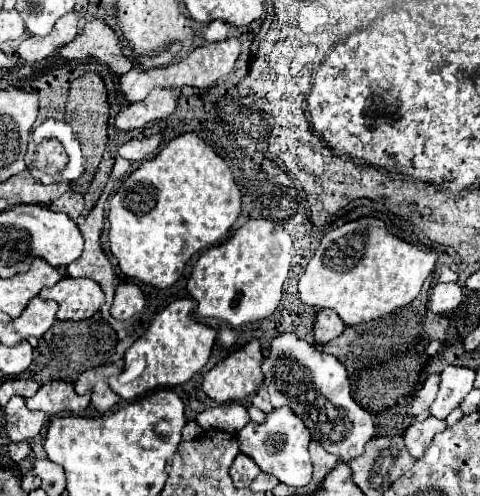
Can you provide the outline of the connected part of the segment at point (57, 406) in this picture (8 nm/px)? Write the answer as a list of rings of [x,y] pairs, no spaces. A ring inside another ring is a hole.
[[[57,380],[47,382],[39,388],[39,392],[27,400],[29,410],[41,410],[49,416],[59,412],[83,412],[89,406],[89,394],[77,396],[73,390],[73,384]]]

